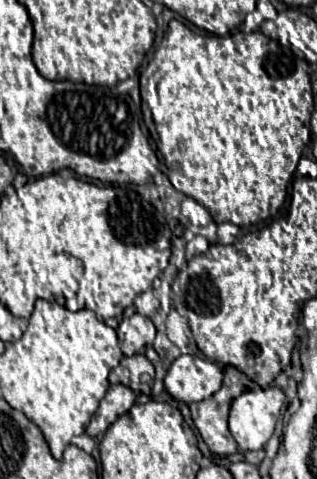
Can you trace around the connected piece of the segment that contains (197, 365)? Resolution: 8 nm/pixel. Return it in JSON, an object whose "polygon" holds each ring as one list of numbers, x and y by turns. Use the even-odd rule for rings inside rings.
{"polygon":[[180,355,164,377,164,387,172,399,194,403,214,395,222,385,222,369,206,358]]}

